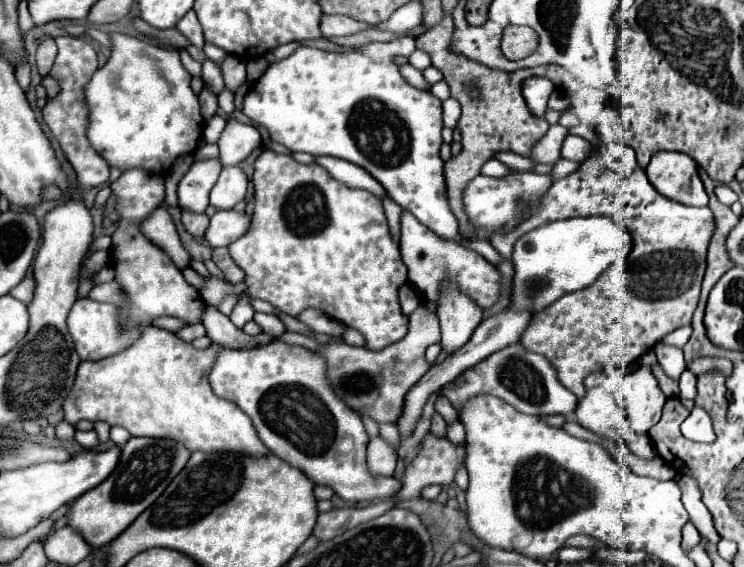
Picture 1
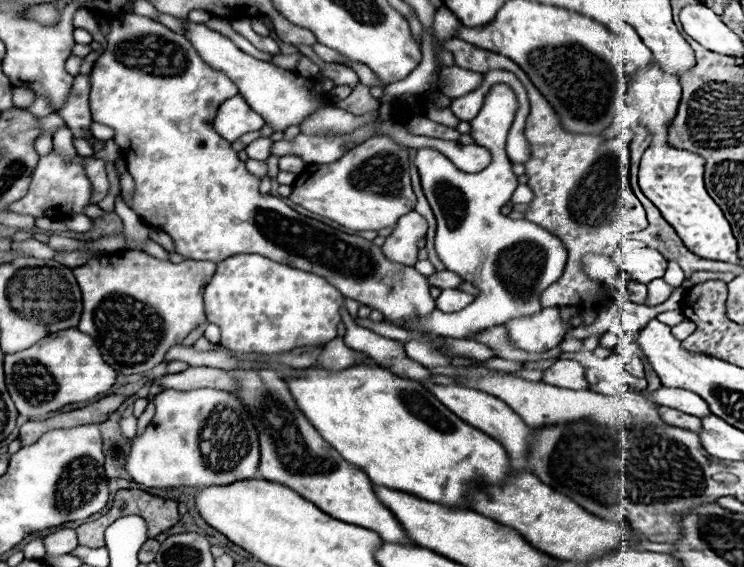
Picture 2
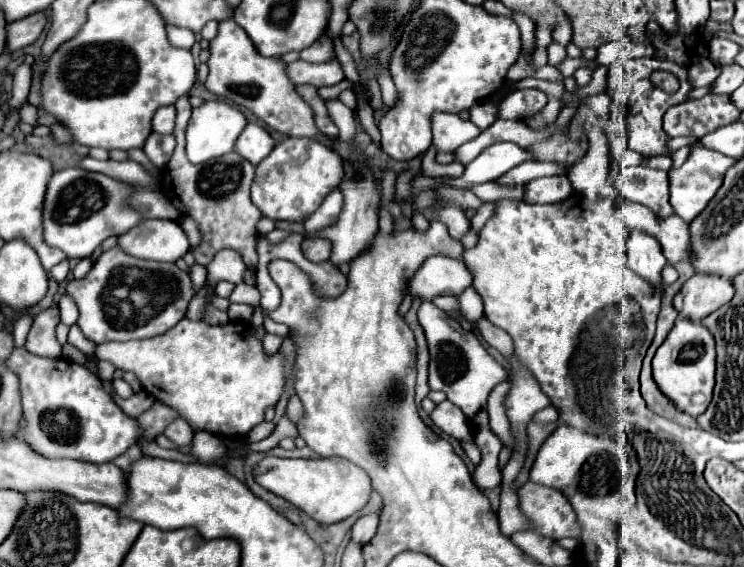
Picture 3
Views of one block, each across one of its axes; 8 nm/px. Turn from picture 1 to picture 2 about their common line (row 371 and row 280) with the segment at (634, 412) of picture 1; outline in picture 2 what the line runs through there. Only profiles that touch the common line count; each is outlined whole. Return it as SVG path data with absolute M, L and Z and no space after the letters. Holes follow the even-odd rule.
M638 248L632 250L622 264L622 270L636 282L648 284L656 278L662 278L666 272L668 260L656 248Z

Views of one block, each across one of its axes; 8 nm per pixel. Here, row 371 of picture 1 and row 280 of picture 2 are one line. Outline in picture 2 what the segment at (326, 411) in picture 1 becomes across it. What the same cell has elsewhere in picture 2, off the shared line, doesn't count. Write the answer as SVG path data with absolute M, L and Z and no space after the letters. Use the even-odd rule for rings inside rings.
M238 254L238 256L232 256L228 260L222 260L218 264L218 270L214 274L214 278L208 282L206 290L204 290L204 310L206 310L206 318L208 322L212 324L218 324L220 330L222 330L222 340L220 344L226 346L228 350L232 352L238 352L238 354L282 354L282 352L290 352L294 348L300 348L300 346L310 346L310 344L326 344L330 340L336 338L336 328L338 328L338 322L340 322L340 306L344 302L344 296L330 284L326 282L324 278L316 276L316 274L308 274L304 270L298 270L298 268L288 268L284 264L276 264L272 262L270 258L266 256L260 256L260 254Z

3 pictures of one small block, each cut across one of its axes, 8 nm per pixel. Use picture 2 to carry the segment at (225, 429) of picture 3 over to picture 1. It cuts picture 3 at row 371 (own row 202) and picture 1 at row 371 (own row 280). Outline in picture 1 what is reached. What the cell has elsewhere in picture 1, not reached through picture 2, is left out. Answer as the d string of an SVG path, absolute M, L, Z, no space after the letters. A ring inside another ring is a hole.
M420 304L410 316L408 334L404 340L390 344L380 352L372 352L368 348L348 346L346 342L332 342L318 350L328 362L328 378L334 392L356 412L368 414L376 422L392 422L400 420L400 412L404 410L406 392L428 372L428 362L424 352L430 344L440 342L440 324L436 316L434 304ZM388 362L390 362L390 378L388 378Z

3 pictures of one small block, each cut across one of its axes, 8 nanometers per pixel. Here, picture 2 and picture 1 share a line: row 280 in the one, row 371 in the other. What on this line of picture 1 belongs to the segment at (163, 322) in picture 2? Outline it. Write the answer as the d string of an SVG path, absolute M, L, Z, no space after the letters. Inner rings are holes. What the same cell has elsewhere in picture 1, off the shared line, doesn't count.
M138 324L140 338L118 354L100 362L82 362L76 382L64 402L66 420L76 426L80 420L108 422L124 426L132 436L174 438L188 450L202 452L250 452L264 456L268 450L260 444L252 420L230 400L216 396L208 384L210 368L218 354L218 344L196 350L174 332Z

